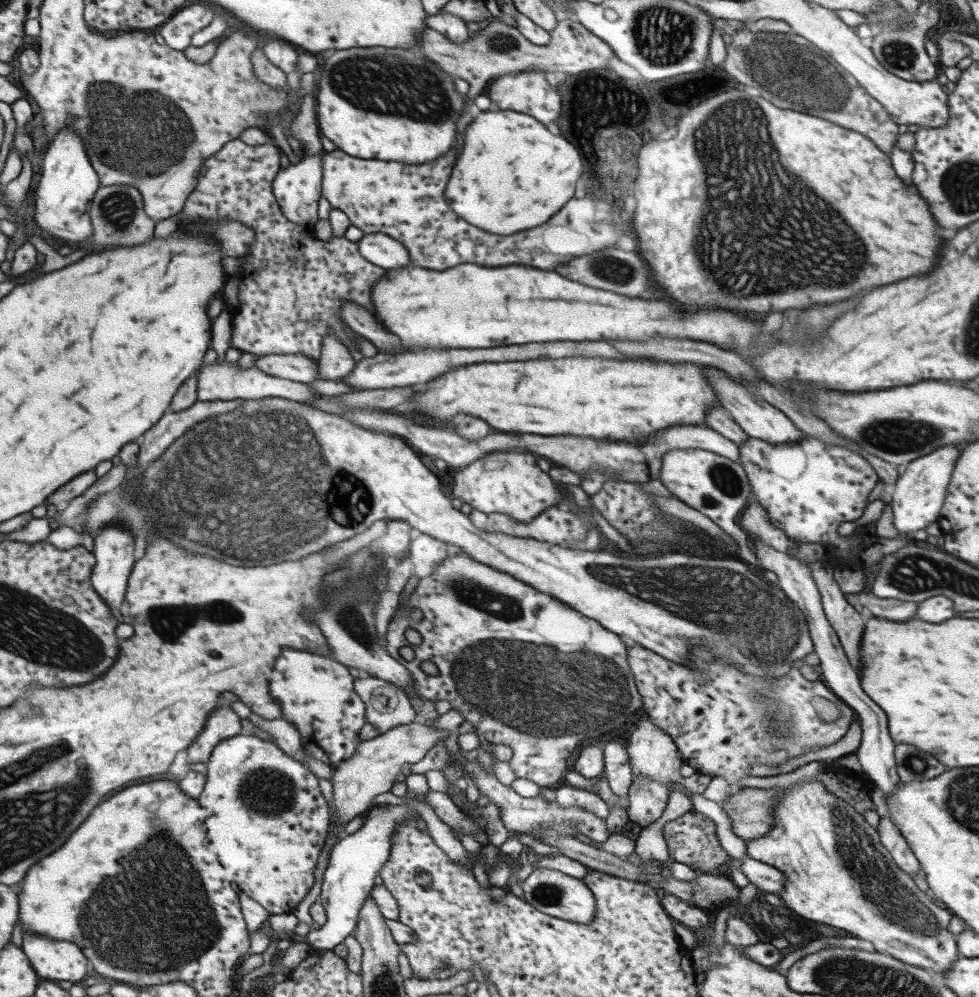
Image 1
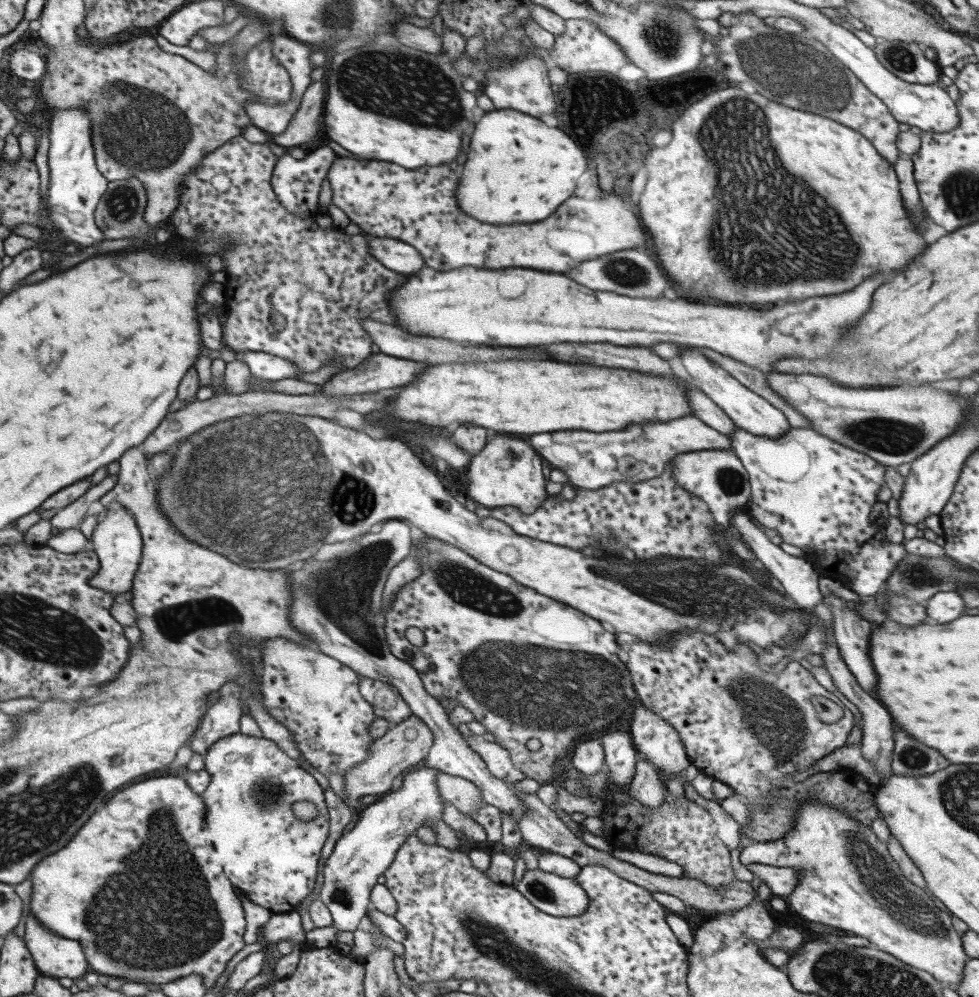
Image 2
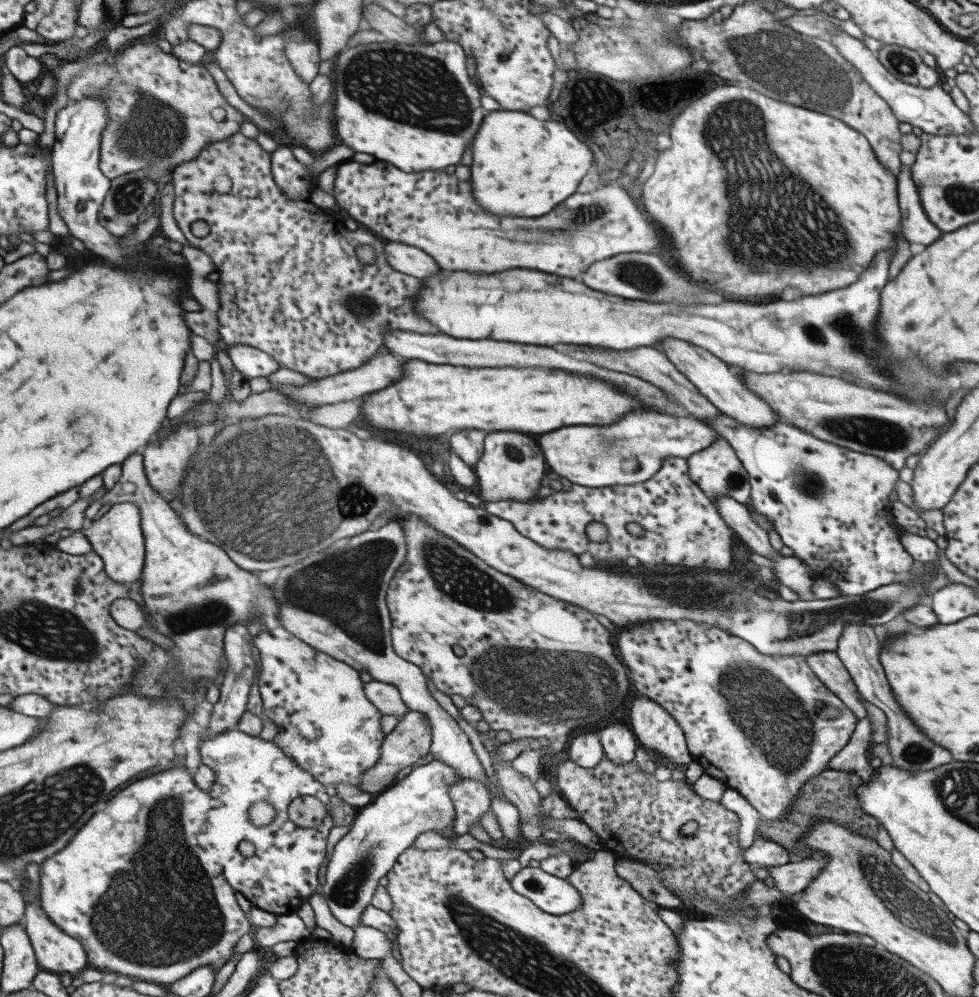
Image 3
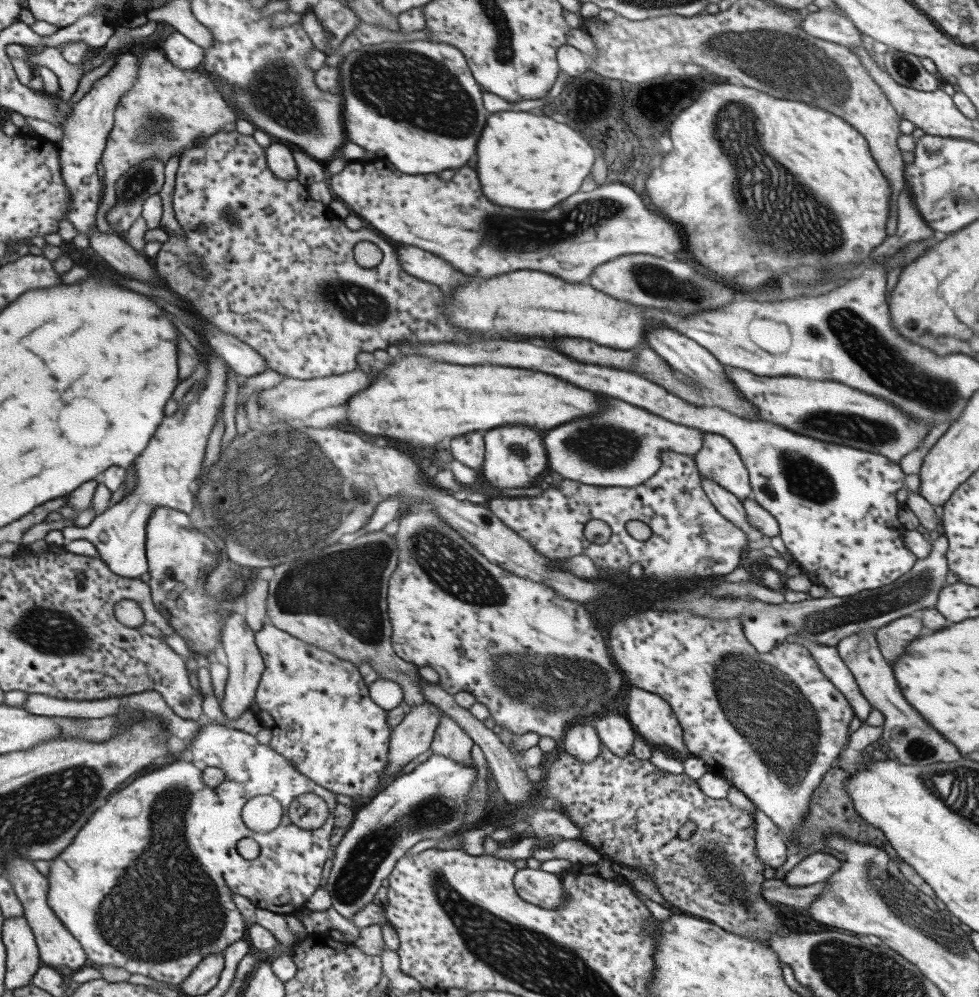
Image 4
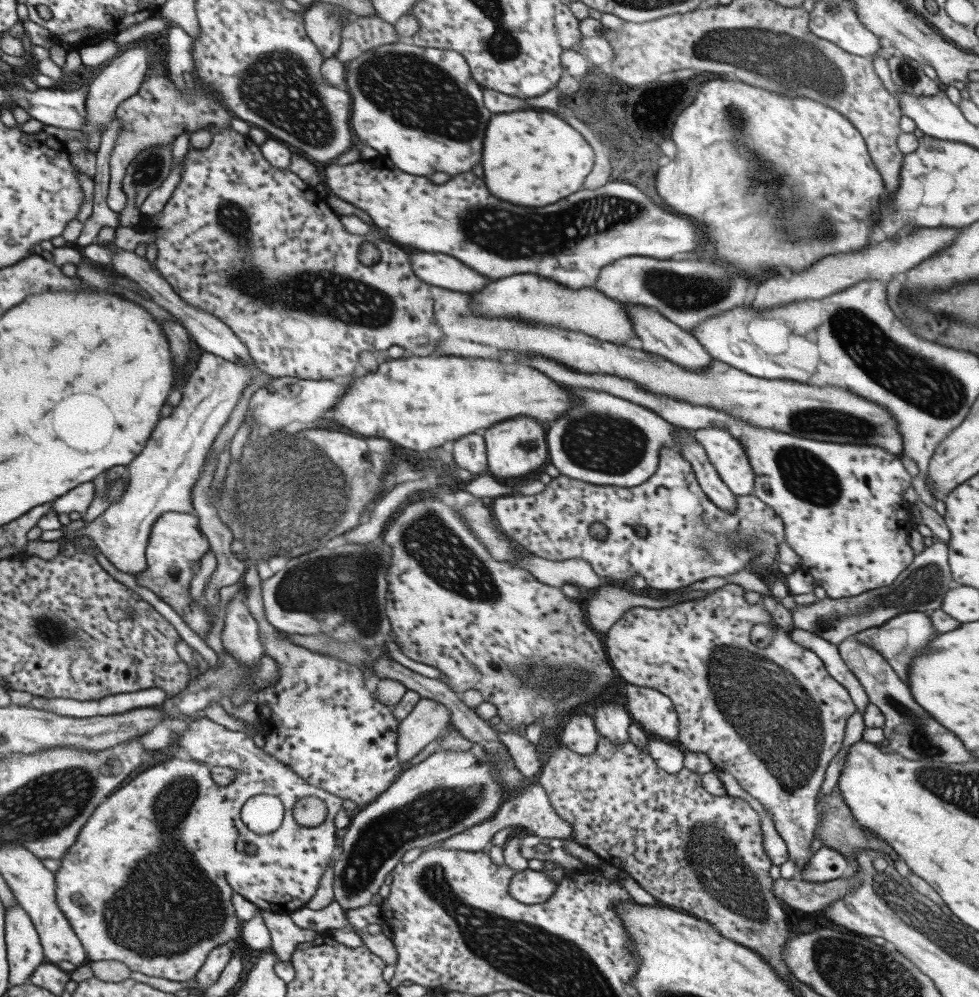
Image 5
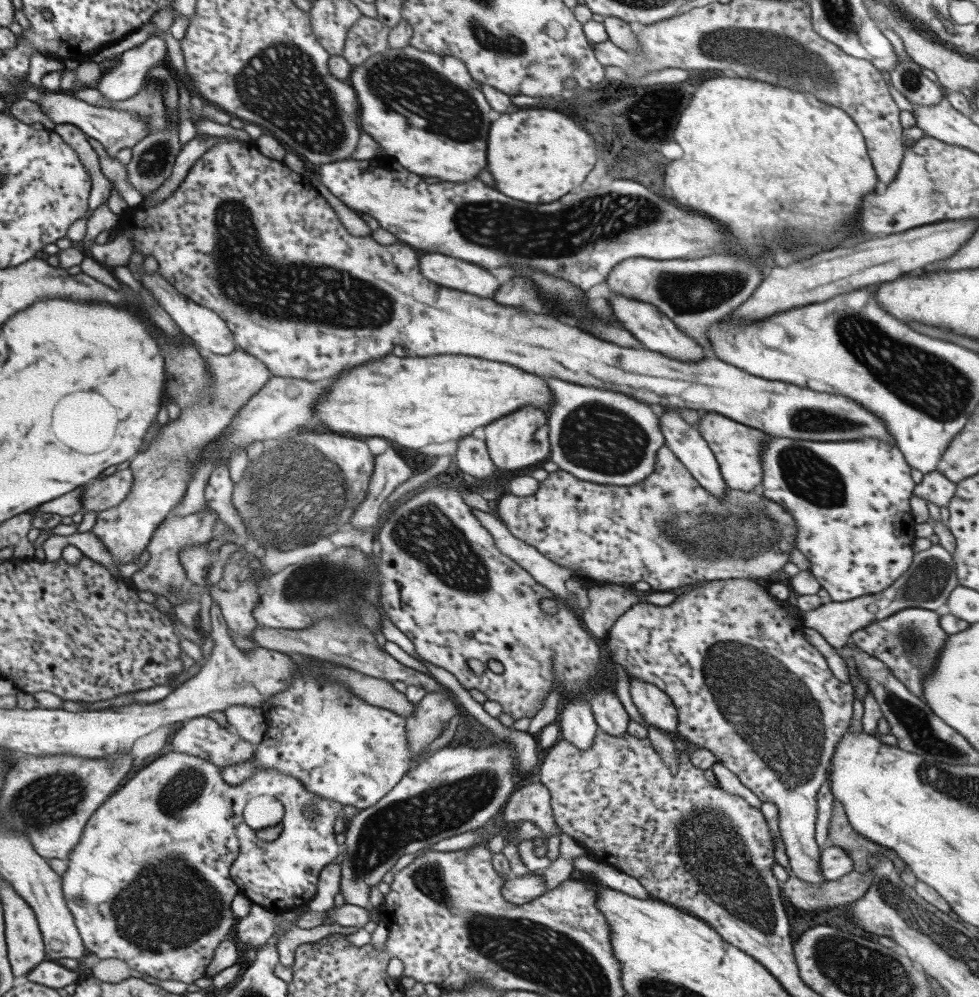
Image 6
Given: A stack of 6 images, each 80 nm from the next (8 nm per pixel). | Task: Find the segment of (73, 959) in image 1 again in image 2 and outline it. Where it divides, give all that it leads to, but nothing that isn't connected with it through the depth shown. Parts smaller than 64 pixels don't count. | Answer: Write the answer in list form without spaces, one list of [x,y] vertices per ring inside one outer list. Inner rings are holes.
[[[29,912],[24,939],[41,974],[57,977],[83,978],[91,971],[83,945],[75,939],[55,935]]]

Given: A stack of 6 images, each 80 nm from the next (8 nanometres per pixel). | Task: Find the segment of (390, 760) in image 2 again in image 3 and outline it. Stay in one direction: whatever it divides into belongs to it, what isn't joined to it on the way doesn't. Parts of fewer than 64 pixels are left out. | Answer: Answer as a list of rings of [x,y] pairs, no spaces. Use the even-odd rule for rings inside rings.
[[[417,711],[404,713],[393,730],[384,735],[377,762],[360,776],[360,783],[355,788],[359,792],[371,793],[373,796],[383,792],[395,781],[395,775],[399,770],[403,770],[405,766],[413,764],[418,758],[427,754],[431,737],[431,727],[425,714]]]

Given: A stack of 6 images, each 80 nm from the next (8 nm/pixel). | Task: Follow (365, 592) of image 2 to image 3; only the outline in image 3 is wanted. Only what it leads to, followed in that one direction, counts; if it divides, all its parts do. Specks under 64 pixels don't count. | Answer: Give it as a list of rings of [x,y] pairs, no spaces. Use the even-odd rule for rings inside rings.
[[[391,519],[391,522],[387,520],[385,523],[349,538],[347,544],[341,548],[341,552],[337,554],[337,566],[335,566],[335,552],[331,556],[331,550],[329,550],[329,554],[325,554],[323,560],[319,558],[313,564],[311,564],[313,556],[309,556],[309,558],[303,558],[303,560],[295,562],[295,564],[285,565],[285,568],[280,568],[275,582],[270,585],[273,600],[277,605],[279,626],[305,642],[305,644],[310,645],[311,648],[324,652],[335,660],[343,661],[357,672],[365,670],[372,680],[395,686],[406,708],[409,711],[422,712],[429,721],[432,737],[428,752],[431,754],[431,758],[449,765],[461,779],[475,779],[484,782],[489,800],[493,798],[489,788],[495,788],[493,796],[503,798],[503,802],[507,802],[505,794],[501,793],[495,779],[488,780],[484,775],[483,768],[477,761],[477,757],[475,757],[463,730],[459,728],[455,720],[445,710],[441,709],[441,706],[427,691],[426,678],[420,668],[416,664],[403,660],[393,652],[390,640],[390,620],[385,597],[389,579],[403,562],[405,551],[405,537],[400,519],[397,521]]]

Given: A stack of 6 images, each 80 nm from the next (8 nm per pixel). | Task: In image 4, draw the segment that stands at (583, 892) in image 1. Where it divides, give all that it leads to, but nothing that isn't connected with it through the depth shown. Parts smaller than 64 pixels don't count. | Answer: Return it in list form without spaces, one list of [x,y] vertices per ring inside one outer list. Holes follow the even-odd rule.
[[[540,868],[516,869],[512,878],[517,896],[525,902],[544,909],[560,908],[568,894],[562,889],[561,877],[549,874]]]

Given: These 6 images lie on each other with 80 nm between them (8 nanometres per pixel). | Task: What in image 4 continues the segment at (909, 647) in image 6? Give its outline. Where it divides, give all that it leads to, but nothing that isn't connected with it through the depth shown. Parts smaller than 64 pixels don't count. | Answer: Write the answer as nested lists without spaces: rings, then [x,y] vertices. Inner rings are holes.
[[[915,615],[902,616],[892,620],[885,626],[876,628],[872,633],[876,640],[881,656],[889,663],[898,659],[905,650],[905,646],[919,637],[919,634],[927,634],[923,628],[921,619]]]

